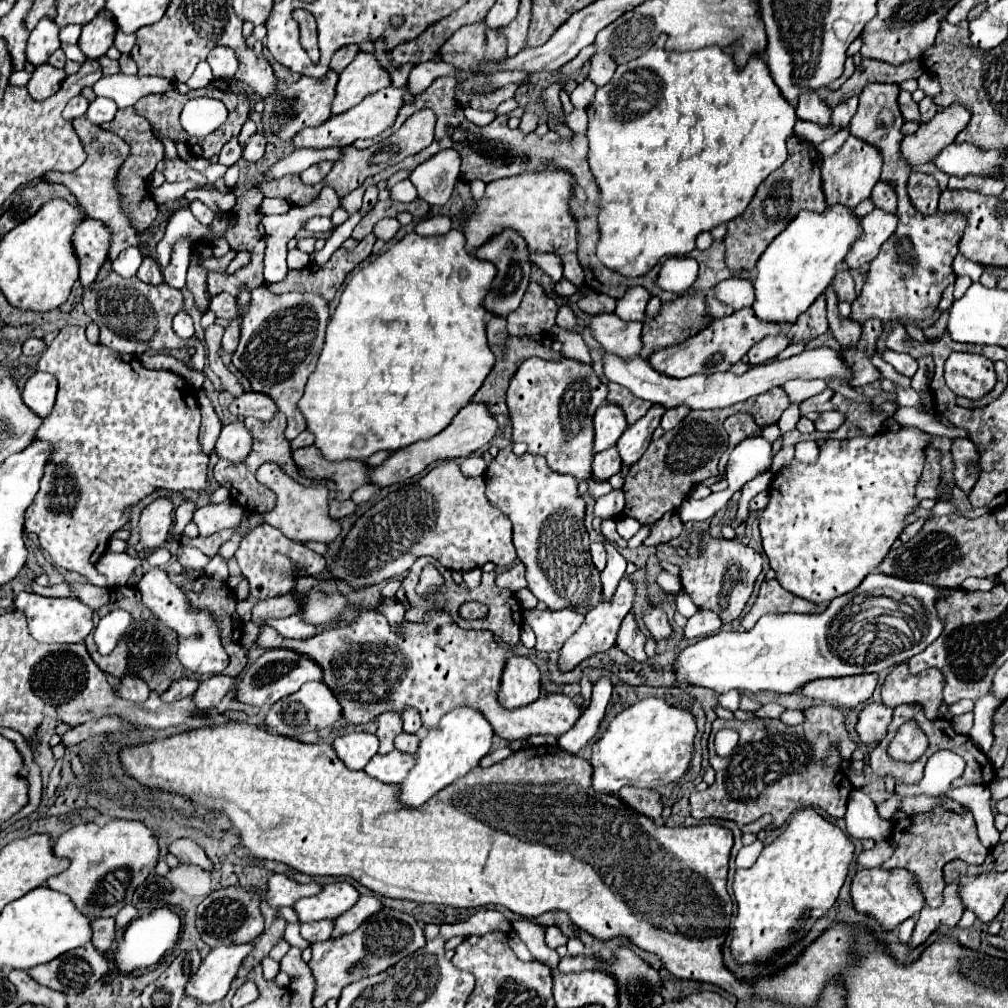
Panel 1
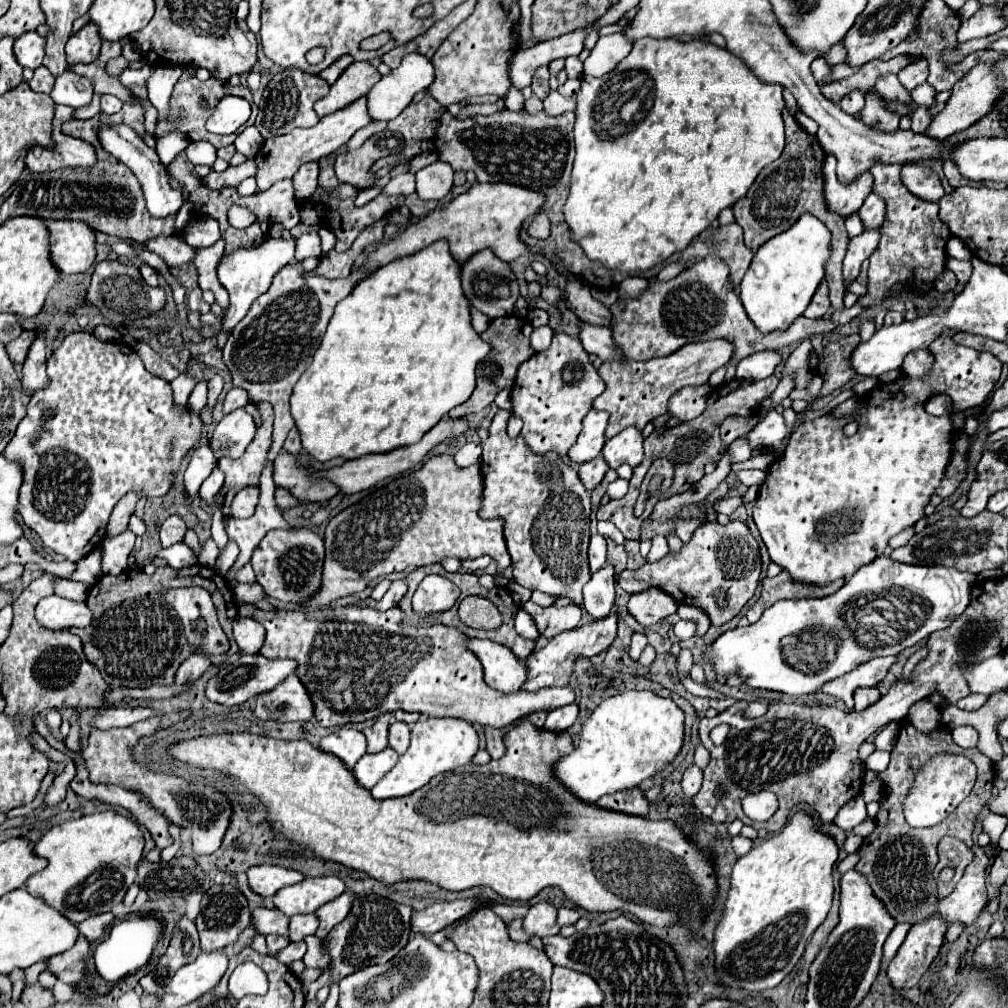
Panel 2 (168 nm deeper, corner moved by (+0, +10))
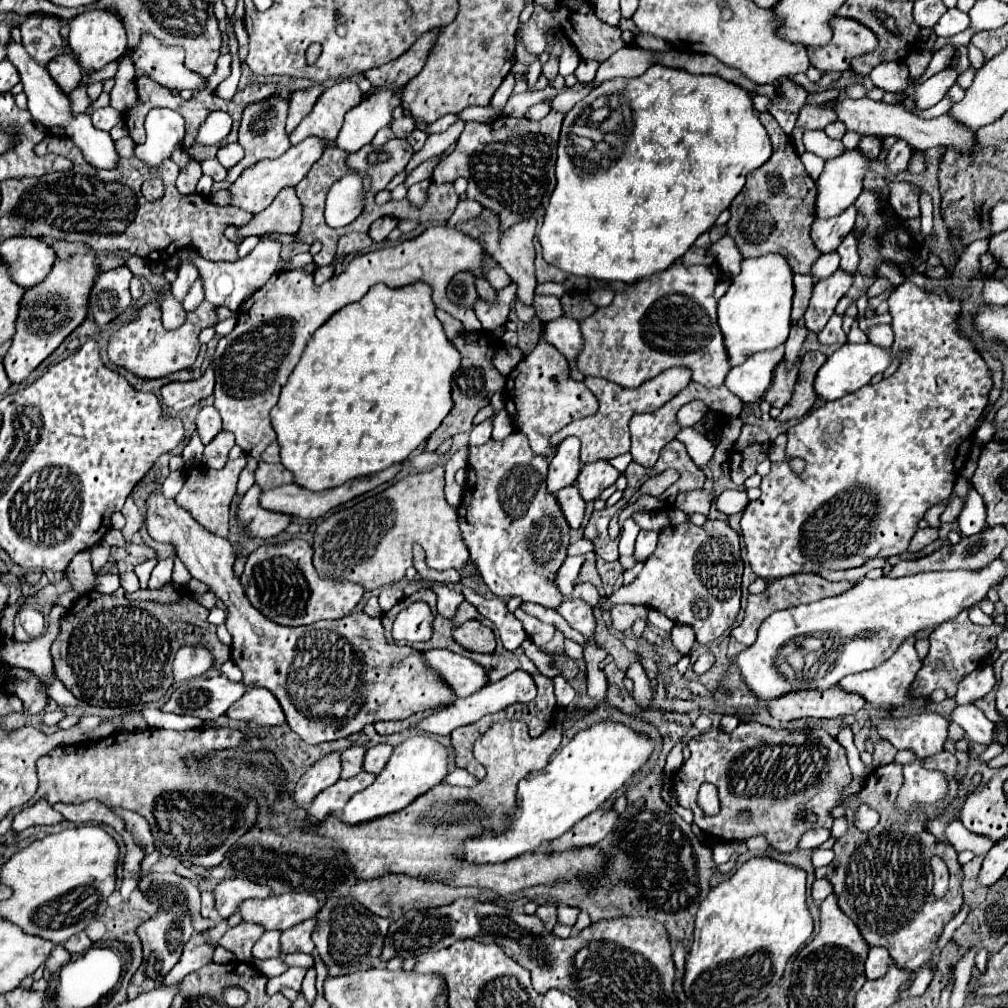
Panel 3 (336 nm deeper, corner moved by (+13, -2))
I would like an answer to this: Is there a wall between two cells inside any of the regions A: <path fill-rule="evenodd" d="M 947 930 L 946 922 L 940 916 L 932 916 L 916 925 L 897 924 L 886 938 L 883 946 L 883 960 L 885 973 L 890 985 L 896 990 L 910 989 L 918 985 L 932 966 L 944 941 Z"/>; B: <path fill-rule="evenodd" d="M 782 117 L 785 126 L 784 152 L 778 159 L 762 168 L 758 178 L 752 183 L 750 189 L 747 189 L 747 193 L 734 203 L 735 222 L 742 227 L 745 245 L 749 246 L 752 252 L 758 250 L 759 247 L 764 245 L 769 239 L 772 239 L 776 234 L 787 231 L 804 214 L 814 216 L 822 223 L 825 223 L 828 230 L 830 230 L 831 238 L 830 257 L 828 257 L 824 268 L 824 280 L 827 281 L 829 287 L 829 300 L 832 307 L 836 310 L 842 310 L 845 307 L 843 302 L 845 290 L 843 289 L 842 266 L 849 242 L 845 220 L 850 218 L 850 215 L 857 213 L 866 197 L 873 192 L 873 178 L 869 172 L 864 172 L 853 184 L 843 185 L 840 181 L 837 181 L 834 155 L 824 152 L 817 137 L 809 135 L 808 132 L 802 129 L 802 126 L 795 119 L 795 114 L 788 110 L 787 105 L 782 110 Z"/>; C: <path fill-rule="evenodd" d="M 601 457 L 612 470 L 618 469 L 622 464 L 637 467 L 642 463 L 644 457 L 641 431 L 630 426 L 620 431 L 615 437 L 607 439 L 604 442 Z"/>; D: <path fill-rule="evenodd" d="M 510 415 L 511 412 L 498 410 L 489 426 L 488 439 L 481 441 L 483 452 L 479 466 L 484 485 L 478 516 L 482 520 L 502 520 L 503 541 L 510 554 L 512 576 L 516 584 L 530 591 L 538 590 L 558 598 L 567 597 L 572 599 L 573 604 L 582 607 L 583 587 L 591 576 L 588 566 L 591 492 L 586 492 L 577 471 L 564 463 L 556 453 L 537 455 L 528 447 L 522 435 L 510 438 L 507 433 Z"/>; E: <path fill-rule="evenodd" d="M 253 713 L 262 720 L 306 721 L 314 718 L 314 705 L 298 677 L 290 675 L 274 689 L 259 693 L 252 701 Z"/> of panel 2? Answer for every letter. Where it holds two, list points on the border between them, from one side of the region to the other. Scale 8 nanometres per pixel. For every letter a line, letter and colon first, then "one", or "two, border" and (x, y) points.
A: two, border (911, 926), (895, 954), (884, 963)
B: two, border (828, 153), (822, 163), (823, 197), (826, 206), (844, 220)
C: one
D: one
E: one

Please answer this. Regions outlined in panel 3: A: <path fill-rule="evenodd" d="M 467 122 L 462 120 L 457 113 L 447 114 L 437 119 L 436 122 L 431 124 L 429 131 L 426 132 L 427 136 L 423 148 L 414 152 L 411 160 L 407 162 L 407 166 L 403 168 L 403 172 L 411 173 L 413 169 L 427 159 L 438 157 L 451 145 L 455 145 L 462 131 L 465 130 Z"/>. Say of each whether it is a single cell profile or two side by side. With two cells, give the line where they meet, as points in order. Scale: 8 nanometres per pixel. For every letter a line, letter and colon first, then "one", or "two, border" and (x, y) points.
A: two, border (459, 117), (441, 132), (433, 132), (427, 136)

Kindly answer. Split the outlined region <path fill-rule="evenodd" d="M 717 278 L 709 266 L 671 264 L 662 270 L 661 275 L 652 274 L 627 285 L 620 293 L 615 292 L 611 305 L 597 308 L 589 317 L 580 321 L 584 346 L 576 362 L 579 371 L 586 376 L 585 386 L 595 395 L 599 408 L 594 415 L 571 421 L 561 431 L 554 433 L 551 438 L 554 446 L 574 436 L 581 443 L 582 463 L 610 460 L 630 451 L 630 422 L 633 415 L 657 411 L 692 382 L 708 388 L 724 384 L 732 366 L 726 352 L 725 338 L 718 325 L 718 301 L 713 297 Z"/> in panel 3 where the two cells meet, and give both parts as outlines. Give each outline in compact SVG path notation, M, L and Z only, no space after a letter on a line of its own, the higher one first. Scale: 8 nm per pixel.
M677 263L662 270L661 275L652 274L627 285L620 293L615 292L611 305L597 308L580 321L584 346L576 359L579 371L585 376L613 381L622 388L636 388L666 369L685 366L692 372L694 383L708 388L723 385L732 366L718 325L718 301L713 297L717 278L709 266L699 264L688 267Z
M685 366L666 369L656 377L648 379L636 388L622 388L622 385L601 377L586 376L585 386L595 395L599 408L594 415L571 421L558 433L554 433L551 443L558 446L567 437L574 436L580 440L580 459L582 463L592 463L600 459L611 459L630 451L630 422L633 415L653 413L665 403L676 397L685 386L693 382L692 372Z

